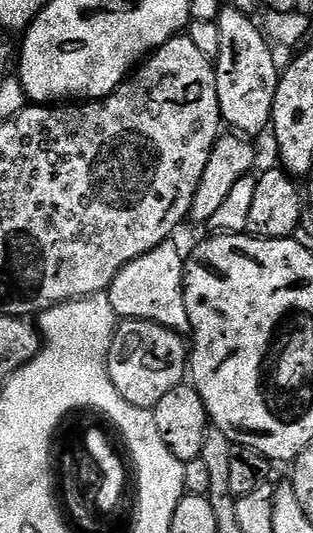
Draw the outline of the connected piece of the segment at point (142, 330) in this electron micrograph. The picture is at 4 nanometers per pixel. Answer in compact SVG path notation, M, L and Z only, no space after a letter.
M128 319L119 322L106 358L106 368L112 385L116 385L116 393L132 405L152 409L160 397L183 386L188 375L188 343L182 339L185 338L179 332L152 321Z

